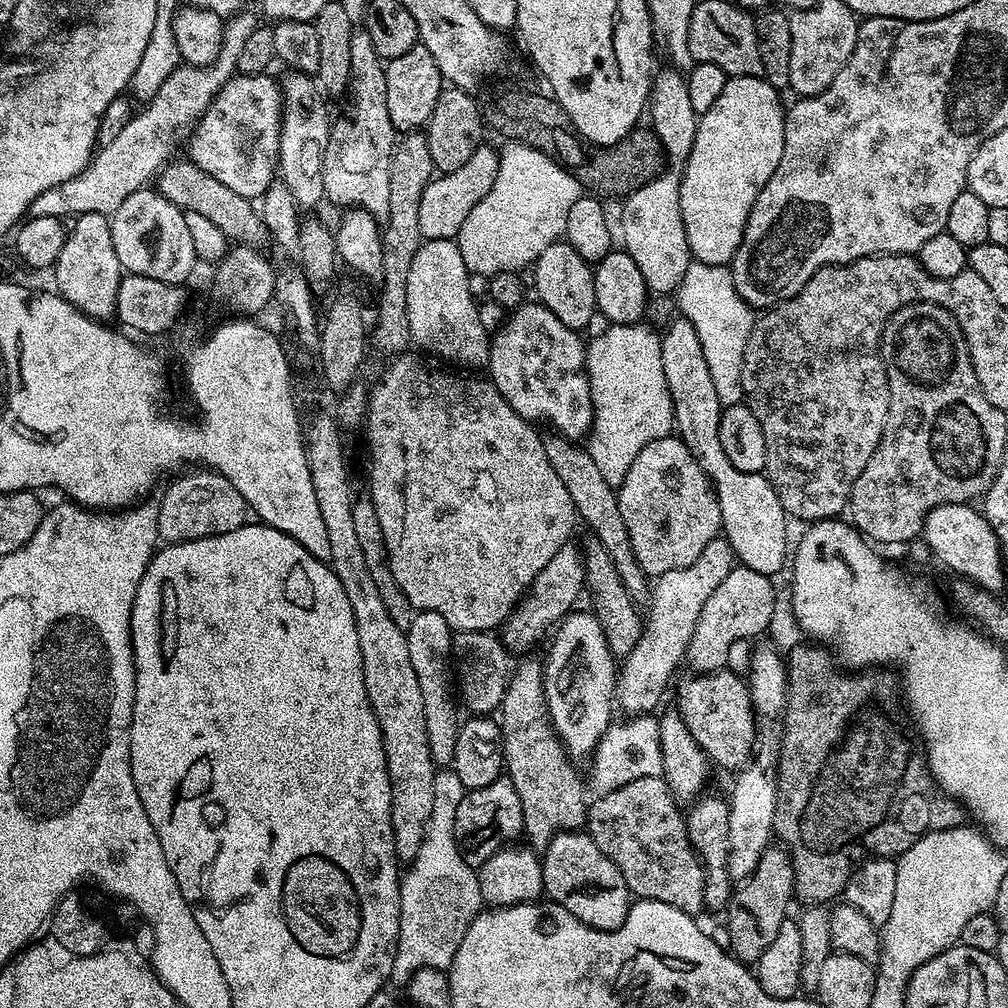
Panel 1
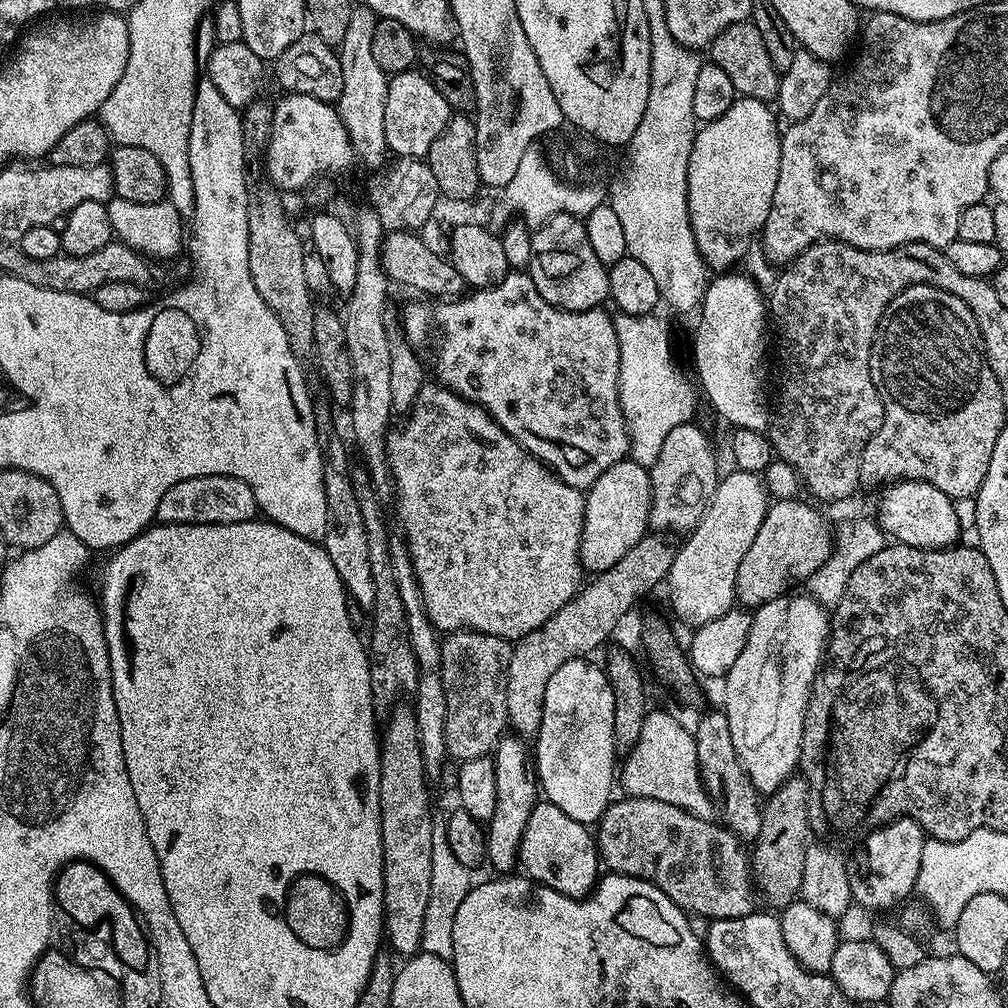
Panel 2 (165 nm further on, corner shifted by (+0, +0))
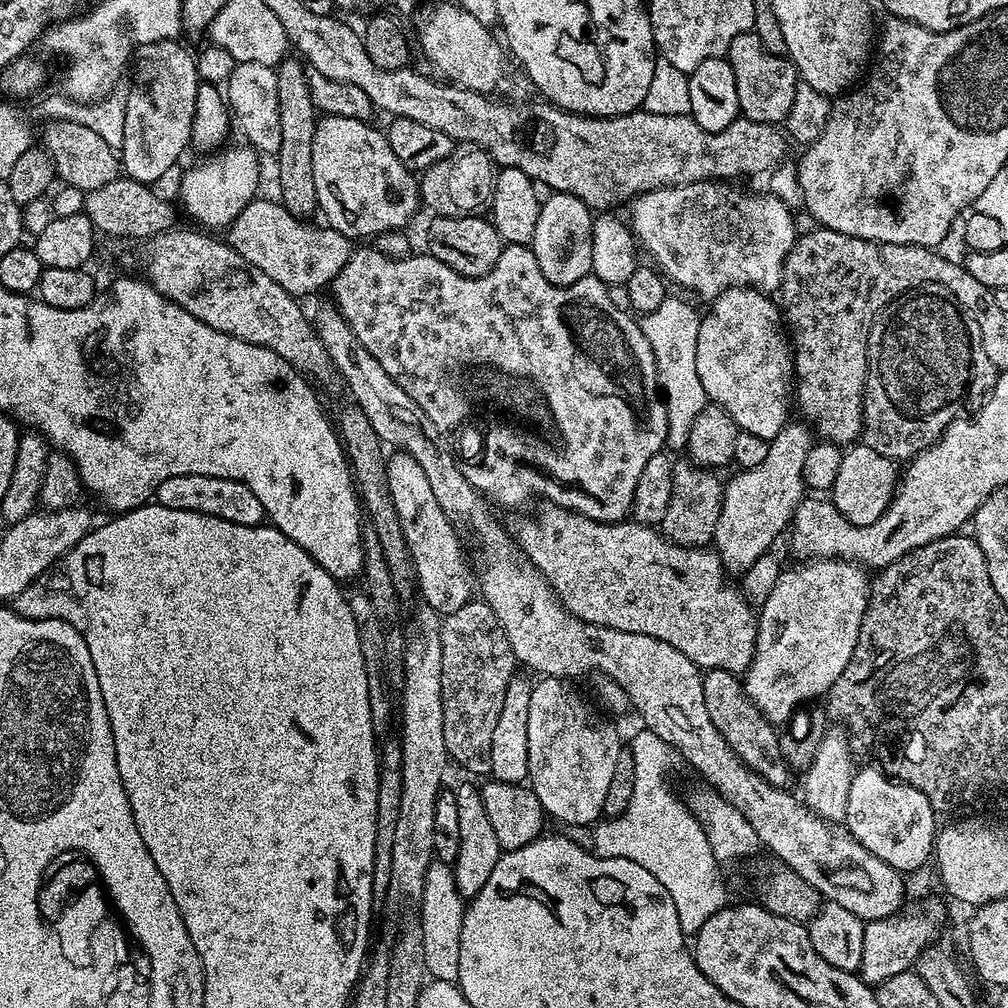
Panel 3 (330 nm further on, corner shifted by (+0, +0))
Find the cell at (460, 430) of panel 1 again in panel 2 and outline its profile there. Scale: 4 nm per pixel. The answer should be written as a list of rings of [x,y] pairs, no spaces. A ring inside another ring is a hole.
[[[426,382],[420,387],[418,398],[403,421],[404,428],[389,431],[387,435],[387,460],[395,484],[394,503],[396,516],[404,527],[402,537],[408,545],[408,553],[416,571],[416,581],[420,583],[420,593],[424,599],[424,613],[441,633],[449,632],[485,632],[509,642],[520,640],[526,634],[538,630],[566,602],[576,597],[582,587],[582,569],[580,566],[580,539],[584,525],[584,498],[581,489],[570,486],[561,476],[556,475],[547,464],[526,451],[520,443],[488,413],[485,408],[464,400],[456,392],[439,382]]]

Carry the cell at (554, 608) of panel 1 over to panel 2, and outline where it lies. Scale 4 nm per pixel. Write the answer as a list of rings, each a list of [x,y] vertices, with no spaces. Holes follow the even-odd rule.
[[[625,458],[614,462],[606,474],[602,474],[595,480],[591,488],[587,489],[584,498],[584,525],[582,526],[582,538],[580,539],[580,566],[585,573],[599,574],[610,570],[614,562],[626,558],[634,546],[643,536],[649,535],[650,506],[652,505],[652,474],[649,469],[642,467],[638,462]]]

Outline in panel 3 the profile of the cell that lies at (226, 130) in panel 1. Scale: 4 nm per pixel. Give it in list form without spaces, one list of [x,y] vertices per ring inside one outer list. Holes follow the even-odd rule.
[[[324,116],[317,119],[314,130],[314,190],[319,211],[331,227],[336,228],[342,235],[351,238],[357,236],[371,236],[377,238],[384,232],[398,232],[407,229],[416,207],[421,207],[420,186],[417,177],[408,171],[402,162],[390,150],[390,142],[383,131],[380,132],[366,120],[358,118],[338,118]]]

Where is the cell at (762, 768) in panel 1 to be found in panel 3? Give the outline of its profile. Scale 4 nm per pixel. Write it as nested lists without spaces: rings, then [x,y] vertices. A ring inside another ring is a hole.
[[[809,560],[801,563],[800,568],[792,568],[781,571],[778,583],[774,585],[774,590],[770,593],[770,598],[766,598],[766,602],[759,605],[758,619],[756,621],[756,649],[754,650],[754,658],[750,662],[747,672],[743,673],[742,679],[746,694],[758,706],[758,710],[766,717],[770,723],[777,726],[784,726],[788,720],[795,715],[797,709],[807,705],[807,700],[812,700],[815,696],[823,697],[834,686],[834,682],[838,682],[838,674],[842,674],[842,670],[846,670],[846,666],[850,662],[850,658],[854,654],[854,646],[858,642],[858,634],[862,626],[862,618],[866,614],[866,606],[868,605],[868,593],[870,591],[870,576],[867,571],[859,564],[853,564],[850,560]]]

